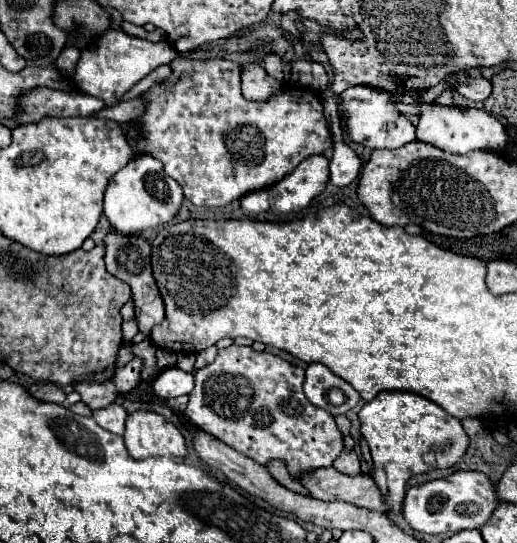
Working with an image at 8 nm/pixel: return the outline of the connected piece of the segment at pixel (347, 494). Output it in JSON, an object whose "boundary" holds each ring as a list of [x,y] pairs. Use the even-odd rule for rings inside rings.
{"boundary":[[[320,468],[306,474],[302,484],[316,500],[344,500],[376,512],[386,510],[382,492],[370,474],[344,476],[334,468]]]}

